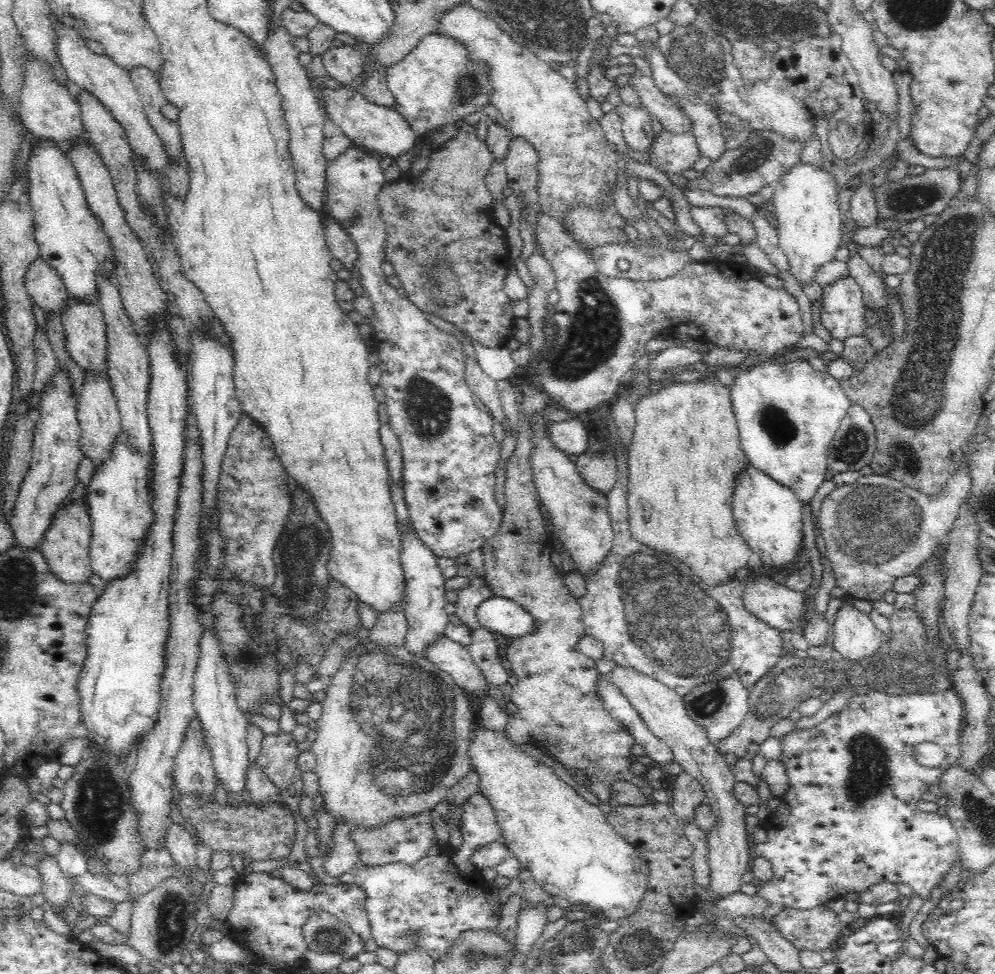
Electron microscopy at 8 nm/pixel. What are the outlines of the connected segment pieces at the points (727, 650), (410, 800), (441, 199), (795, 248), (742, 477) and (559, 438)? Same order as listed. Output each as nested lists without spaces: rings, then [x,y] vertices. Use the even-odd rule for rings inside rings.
[[[604,416],[604,420],[610,426],[608,438],[610,444],[614,444],[617,460],[617,481],[606,493],[607,509],[613,528],[613,546],[608,555],[604,556],[596,572],[582,574],[586,582],[586,592],[576,600],[583,612],[585,634],[602,642],[605,660],[614,660],[618,665],[636,669],[638,673],[664,683],[681,697],[704,682],[727,678],[728,674],[733,673],[739,674],[745,688],[750,689],[756,680],[776,666],[784,656],[784,640],[780,637],[780,632],[756,618],[750,611],[744,610],[744,606],[740,606],[740,598],[732,594],[726,583],[706,586],[684,562],[670,555],[659,554],[644,543],[637,542],[632,536],[627,505],[627,456],[620,449],[622,443],[618,441],[612,419],[610,416]]]
[[[367,639],[363,645],[354,646],[347,653],[348,658],[344,660],[340,672],[330,680],[330,688],[326,690],[326,698],[322,702],[322,716],[317,720],[318,736],[313,742],[312,752],[316,760],[313,772],[317,777],[319,792],[324,798],[323,808],[337,820],[338,824],[347,824],[350,830],[372,830],[395,818],[408,818],[422,812],[430,812],[440,800],[447,798],[447,792],[468,774],[471,766],[469,758],[474,714],[464,696],[464,690],[456,685],[450,675],[438,669],[430,661],[426,661],[424,657],[408,653],[405,646],[376,645]]]
[[[464,121],[459,126],[460,132],[453,140],[432,149],[424,172],[400,176],[380,190],[377,203],[387,232],[384,256],[394,268],[407,298],[422,313],[451,322],[484,347],[502,347],[512,336],[516,317],[513,302],[502,290],[507,267],[512,262],[505,229],[494,223],[493,212],[488,211],[494,204],[484,184],[493,156],[486,143],[476,136],[475,127]],[[404,210],[409,210],[411,215],[404,217]]]
[[[798,162],[778,182],[772,185],[774,194],[775,217],[777,218],[778,246],[786,255],[789,273],[803,283],[815,283],[818,270],[836,259],[836,251],[844,244],[841,237],[844,234],[845,216],[838,210],[838,193],[834,177],[824,169],[816,169],[810,165]]]
[[[751,462],[735,477],[732,512],[737,529],[750,551],[760,556],[761,566],[786,566],[802,548],[803,502],[792,489],[757,470]]]
[[[578,419],[556,422],[550,425],[550,437],[555,445],[569,456],[586,450],[586,429]]]

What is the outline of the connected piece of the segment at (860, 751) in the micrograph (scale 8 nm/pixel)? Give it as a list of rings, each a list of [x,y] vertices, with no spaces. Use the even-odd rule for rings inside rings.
[[[952,689],[942,690],[942,692],[930,692],[924,694],[917,690],[912,692],[900,692],[900,694],[888,694],[878,691],[870,691],[870,696],[853,695],[846,705],[844,710],[837,712],[834,716],[829,716],[826,720],[820,722],[810,728],[810,730],[802,730],[802,732],[790,732],[779,740],[781,747],[781,758],[779,759],[786,766],[786,773],[790,776],[790,790],[784,794],[784,800],[779,803],[774,803],[772,813],[765,821],[766,830],[768,830],[768,840],[764,844],[752,844],[754,852],[758,856],[764,856],[767,862],[772,862],[774,866],[774,876],[780,880],[770,880],[764,882],[764,886],[758,890],[756,897],[746,896],[739,893],[729,895],[722,899],[713,899],[712,903],[708,901],[702,902],[704,913],[710,914],[714,920],[727,918],[729,920],[739,921],[746,914],[763,914],[764,908],[768,902],[770,904],[783,904],[785,908],[795,908],[796,910],[810,910],[817,906],[822,906],[830,900],[839,897],[844,897],[850,892],[862,893],[864,890],[869,890],[876,884],[888,882],[900,884],[906,882],[914,888],[916,895],[922,896],[924,900],[928,899],[930,890],[938,884],[940,876],[947,874],[948,870],[956,858],[959,857],[959,836],[953,828],[948,816],[942,816],[937,812],[927,813],[922,812],[917,808],[918,801],[921,800],[922,794],[929,792],[930,786],[936,784],[940,776],[947,772],[948,768],[955,763],[961,756],[960,736],[963,722],[962,700],[956,696]],[[924,742],[931,742],[945,749],[946,752],[946,768],[922,768],[916,758],[907,758],[914,756],[914,746]]]

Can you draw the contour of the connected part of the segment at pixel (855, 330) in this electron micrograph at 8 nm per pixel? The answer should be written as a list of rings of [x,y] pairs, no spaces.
[[[852,277],[842,278],[842,280],[826,286],[823,295],[824,306],[822,306],[820,322],[824,328],[828,329],[832,339],[845,342],[850,337],[860,336],[866,326],[862,314],[867,311],[867,307],[864,303],[862,290],[855,280]]]

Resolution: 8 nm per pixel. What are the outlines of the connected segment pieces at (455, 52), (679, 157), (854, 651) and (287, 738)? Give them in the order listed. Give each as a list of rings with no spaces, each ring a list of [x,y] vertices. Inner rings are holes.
[[[442,33],[421,38],[412,52],[395,63],[386,70],[386,86],[394,95],[394,110],[403,116],[421,141],[445,124],[479,111],[491,98],[487,64],[468,60],[466,47]]]
[[[666,130],[660,138],[654,140],[654,144],[651,144],[650,154],[658,164],[658,170],[666,174],[676,174],[692,168],[692,164],[701,156],[693,132],[670,134]]]
[[[844,604],[834,620],[833,648],[844,661],[870,659],[882,647],[885,634],[876,628],[874,618]]]
[[[280,728],[279,731],[276,734],[264,734],[257,762],[279,791],[281,803],[295,813],[303,798],[303,776],[298,768],[300,752],[294,735]]]

